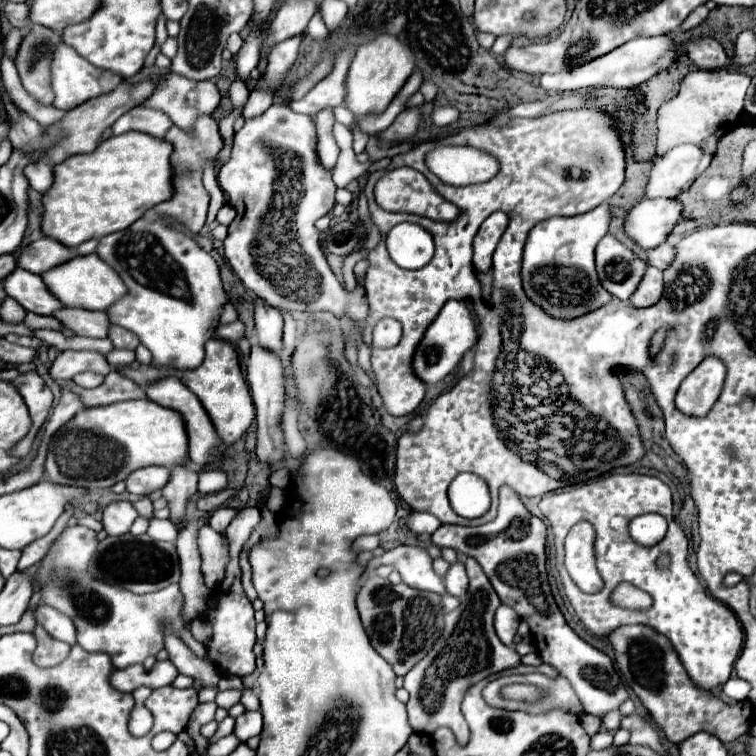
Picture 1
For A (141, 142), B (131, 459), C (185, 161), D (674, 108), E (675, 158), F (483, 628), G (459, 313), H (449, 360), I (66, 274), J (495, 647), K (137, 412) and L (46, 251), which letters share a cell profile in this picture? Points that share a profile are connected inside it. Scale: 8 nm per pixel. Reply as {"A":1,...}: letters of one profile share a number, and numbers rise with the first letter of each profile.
{"A":1,"B":2,"C":3,"D":4,"E":5,"F":6,"G":7,"H":7,"I":8,"J":6,"K":2,"L":9}

